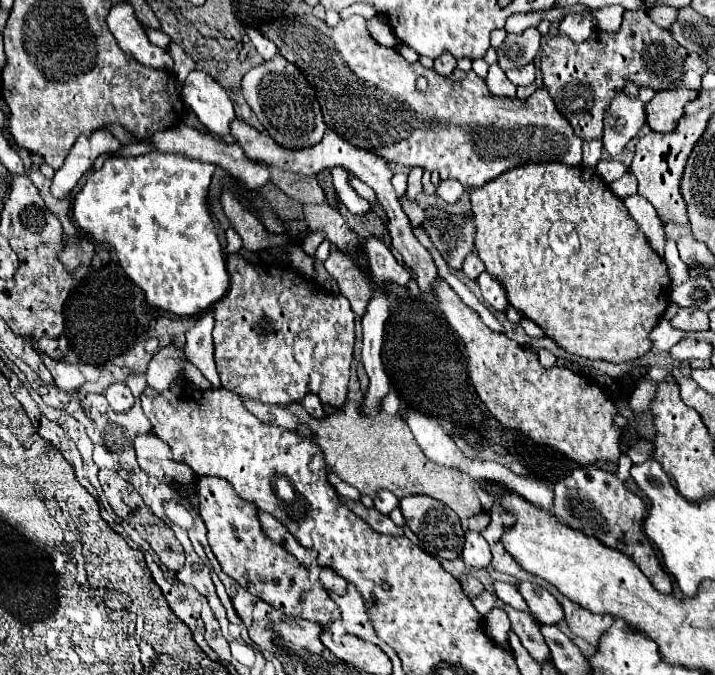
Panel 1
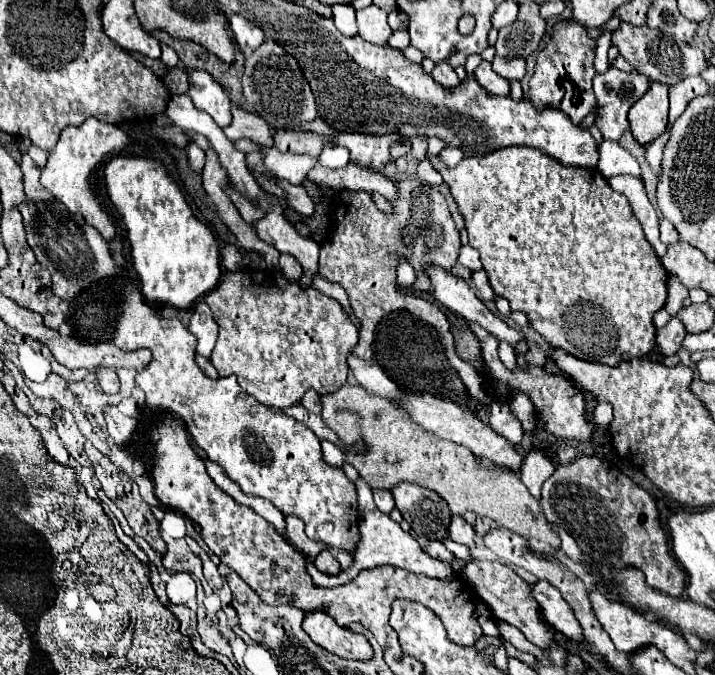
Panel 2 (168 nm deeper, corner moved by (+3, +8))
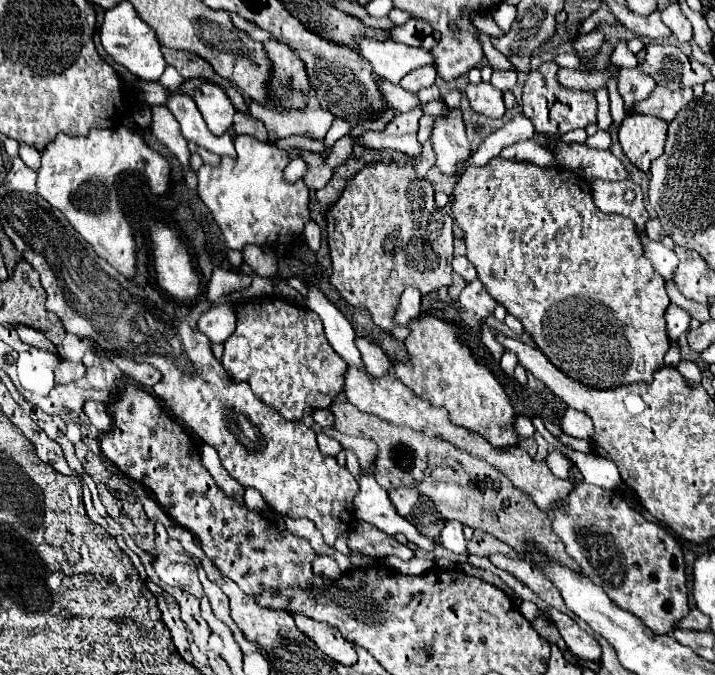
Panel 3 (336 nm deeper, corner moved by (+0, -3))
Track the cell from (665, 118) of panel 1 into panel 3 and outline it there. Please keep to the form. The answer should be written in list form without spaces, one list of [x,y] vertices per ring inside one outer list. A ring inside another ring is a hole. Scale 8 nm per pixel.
[[[627,114],[619,124],[619,144],[633,166],[649,172],[651,160],[663,154],[663,140],[667,132],[667,122],[655,116]]]

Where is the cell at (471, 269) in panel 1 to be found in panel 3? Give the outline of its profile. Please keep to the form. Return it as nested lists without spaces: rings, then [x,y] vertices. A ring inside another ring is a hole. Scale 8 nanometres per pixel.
[[[467,256],[453,258],[453,270],[455,270],[465,282],[471,282],[473,278],[477,278],[477,270],[475,270],[475,266],[467,260]]]

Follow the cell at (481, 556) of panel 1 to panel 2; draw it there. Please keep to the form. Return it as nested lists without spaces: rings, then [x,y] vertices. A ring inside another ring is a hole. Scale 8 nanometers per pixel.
[[[452,517],[450,539],[456,543],[462,543],[466,547],[476,547],[476,543],[478,543],[478,535],[476,535],[474,527],[464,517]]]

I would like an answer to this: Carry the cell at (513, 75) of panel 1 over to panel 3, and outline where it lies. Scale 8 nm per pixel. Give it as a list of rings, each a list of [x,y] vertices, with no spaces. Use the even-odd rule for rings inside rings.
[[[495,70],[491,76],[491,84],[499,90],[511,90],[517,84],[517,72],[515,70]]]

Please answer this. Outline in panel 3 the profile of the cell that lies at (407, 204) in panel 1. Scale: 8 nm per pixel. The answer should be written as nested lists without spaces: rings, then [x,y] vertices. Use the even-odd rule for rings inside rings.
[[[303,150],[299,152],[299,156],[305,160],[307,164],[307,172],[303,176],[303,182],[307,184],[309,190],[319,190],[323,188],[329,178],[331,178],[331,170],[324,164],[327,154],[309,152],[309,150]]]

